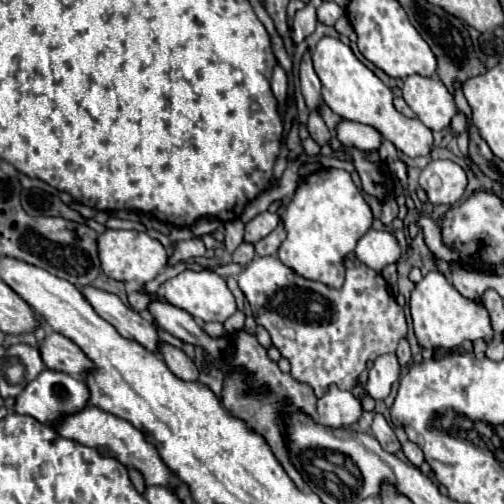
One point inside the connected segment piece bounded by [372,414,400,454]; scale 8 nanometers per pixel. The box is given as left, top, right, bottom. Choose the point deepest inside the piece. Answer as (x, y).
(381, 429)

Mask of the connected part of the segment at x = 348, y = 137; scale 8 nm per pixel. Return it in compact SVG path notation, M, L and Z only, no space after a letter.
M342 120L338 126L338 140L344 146L354 146L358 150L380 150L384 138L376 128L370 128L366 124Z

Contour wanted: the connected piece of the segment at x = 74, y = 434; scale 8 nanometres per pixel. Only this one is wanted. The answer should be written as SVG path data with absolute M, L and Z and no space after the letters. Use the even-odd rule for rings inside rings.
M86 408L74 416L68 416L58 428L60 436L66 436L70 440L80 442L82 446L88 448L96 448L98 452L102 452L102 456L110 456L116 458L120 464L124 464L126 468L134 468L138 470L148 486L168 486L168 488L178 488L182 482L178 480L178 476L174 476L174 472L170 472L170 468L166 468L164 460L158 456L158 450L154 448L154 444L150 444L142 432L138 432L138 428L134 428L132 424L126 424L126 420L118 420L118 416L110 416L108 412L102 412L100 408Z

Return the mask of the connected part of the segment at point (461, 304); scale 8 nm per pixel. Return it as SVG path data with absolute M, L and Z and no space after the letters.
M430 272L424 276L422 282L416 284L410 296L410 314L414 322L414 334L420 344L420 348L454 348L460 346L464 340L478 340L482 338L484 342L490 342L494 332L490 328L490 318L488 312L482 304L472 302L460 292L438 272Z

